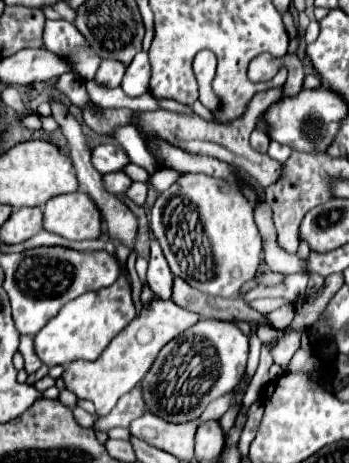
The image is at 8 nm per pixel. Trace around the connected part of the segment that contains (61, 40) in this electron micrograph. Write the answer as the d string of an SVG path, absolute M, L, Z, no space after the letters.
M47 20L43 42L47 50L53 50L65 58L69 58L73 72L77 72L83 80L91 80L101 64L101 58L93 54L81 32L65 20Z

